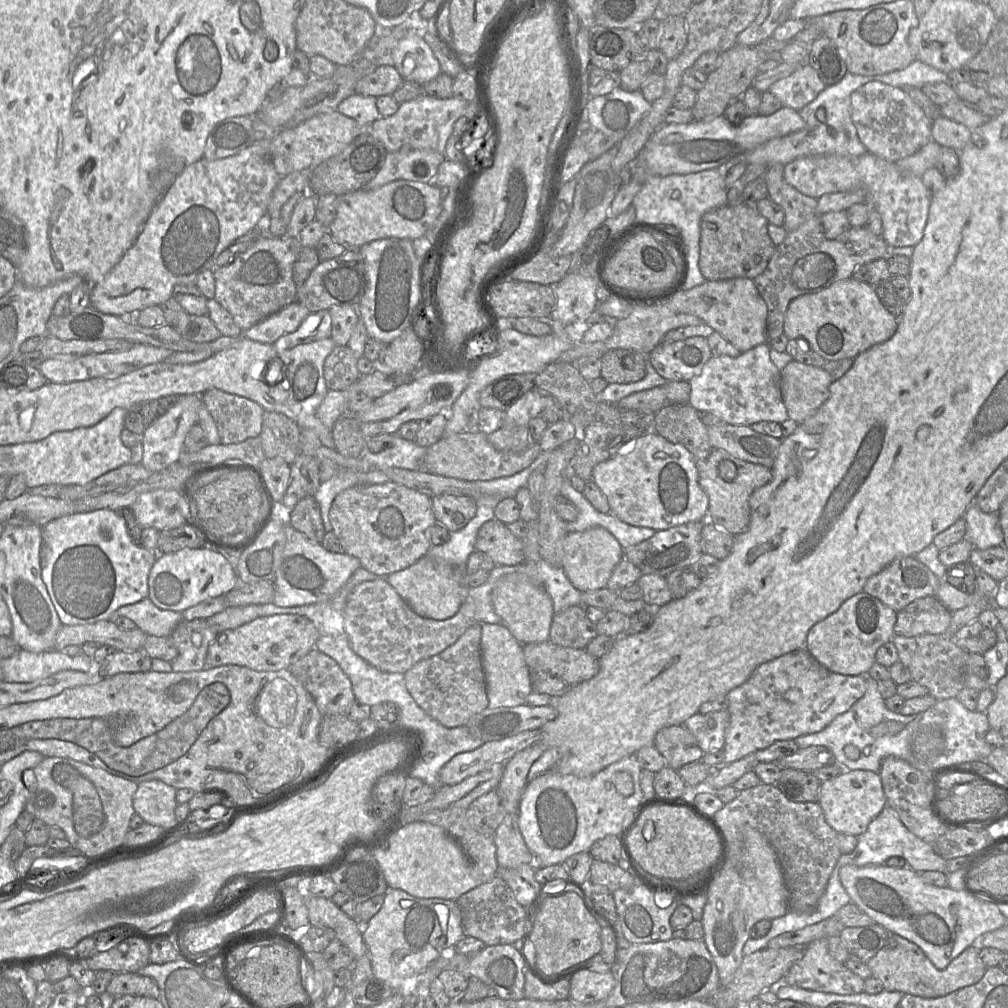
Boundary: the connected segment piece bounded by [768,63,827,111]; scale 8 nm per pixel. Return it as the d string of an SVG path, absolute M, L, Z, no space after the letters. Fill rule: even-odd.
M804 63L788 77L774 82L768 89L783 107L801 110L812 102L827 85L816 70Z

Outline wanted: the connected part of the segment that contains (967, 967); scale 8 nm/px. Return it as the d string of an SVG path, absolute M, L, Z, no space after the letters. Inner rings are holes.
M890 933L888 943L866 964L872 972L872 977L881 981L886 991L901 991L923 998L937 998L973 985L982 979L987 967L979 957L980 950L970 946L954 958L945 969L940 970L918 945L898 934Z

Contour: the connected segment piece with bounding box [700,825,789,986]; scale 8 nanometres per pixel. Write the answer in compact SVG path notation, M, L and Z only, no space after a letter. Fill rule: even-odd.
M744 825L740 827L740 832L742 834L741 842L736 839L728 843L727 861L710 886L700 920L704 930L703 941L718 969L720 986L729 984L740 967L744 958L743 947L746 941L751 938L752 927L763 919L779 918L789 911L789 893L775 850L757 829Z

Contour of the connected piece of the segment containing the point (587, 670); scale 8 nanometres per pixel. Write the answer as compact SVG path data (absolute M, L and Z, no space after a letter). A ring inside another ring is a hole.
M536 642L523 645L523 654L529 670L532 692L560 697L579 683L593 678L600 669L599 659L585 649L562 647L551 643Z

